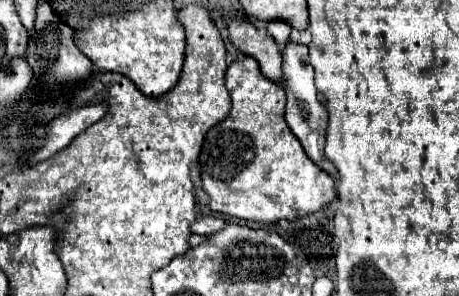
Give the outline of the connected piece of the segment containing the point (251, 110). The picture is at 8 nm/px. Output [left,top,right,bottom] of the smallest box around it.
[199,57,337,223]

